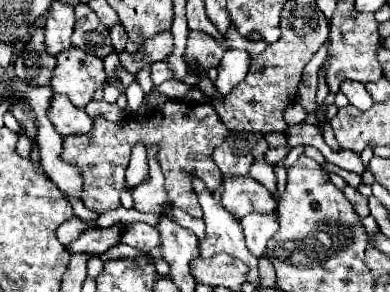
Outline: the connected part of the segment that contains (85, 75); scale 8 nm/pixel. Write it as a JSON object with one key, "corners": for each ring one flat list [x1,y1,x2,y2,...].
{"corners":[[69,48,57,56,51,88,57,94,65,94,77,108,85,108,105,80,107,74,101,58,79,48]]}

